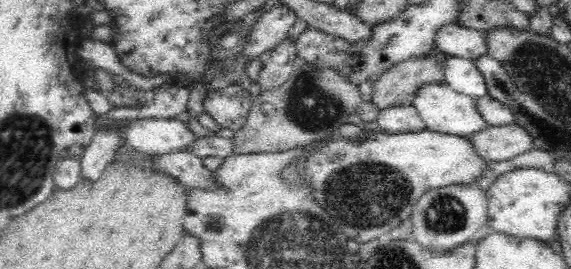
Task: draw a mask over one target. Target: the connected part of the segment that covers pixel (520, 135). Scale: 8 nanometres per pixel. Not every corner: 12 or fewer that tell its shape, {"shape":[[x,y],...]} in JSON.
{"shape":[[516,122],[486,126],[470,138],[490,162],[510,160],[533,147]]}

